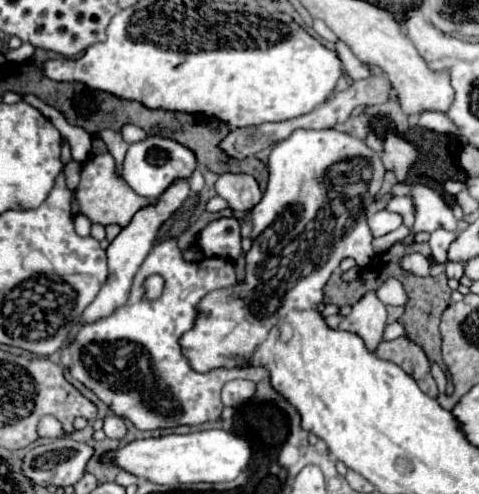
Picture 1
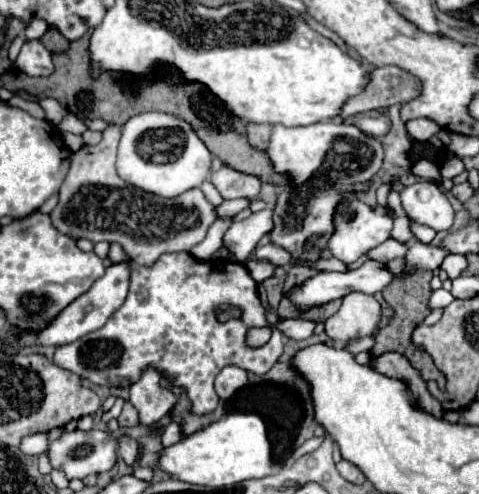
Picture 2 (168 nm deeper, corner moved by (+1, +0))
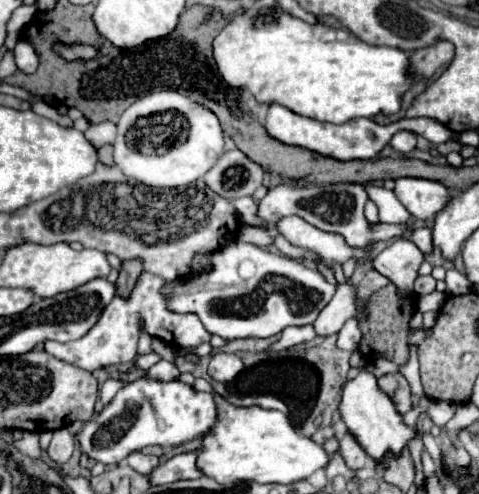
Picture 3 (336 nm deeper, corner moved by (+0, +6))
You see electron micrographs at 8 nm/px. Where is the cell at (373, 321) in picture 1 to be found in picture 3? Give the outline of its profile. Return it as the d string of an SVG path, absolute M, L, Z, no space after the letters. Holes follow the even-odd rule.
M347 282L343 286L337 286L335 296L331 302L319 312L317 320L313 322L313 328L319 336L331 336L341 330L341 326L357 316L357 306L355 306L355 288Z

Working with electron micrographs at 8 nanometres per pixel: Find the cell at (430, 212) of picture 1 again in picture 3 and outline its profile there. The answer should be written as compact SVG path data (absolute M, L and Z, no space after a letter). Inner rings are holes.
M397 178L393 192L411 216L419 220L433 218L451 198L441 182L423 178Z

